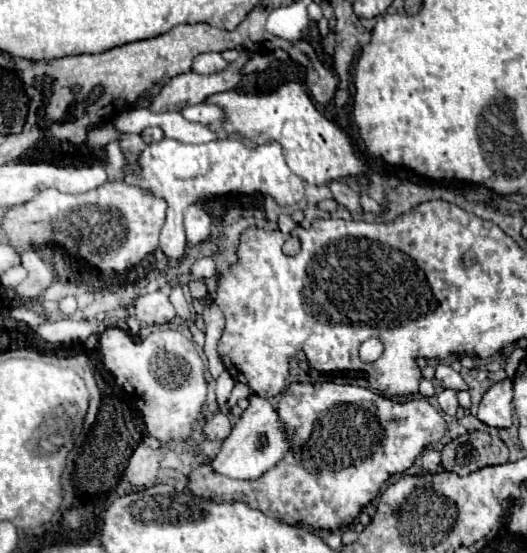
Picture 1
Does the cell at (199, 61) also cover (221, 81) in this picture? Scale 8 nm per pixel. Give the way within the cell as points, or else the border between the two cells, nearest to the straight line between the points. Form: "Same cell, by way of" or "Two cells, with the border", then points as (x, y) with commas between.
Two cells, with the border (192, 71), (203, 75), (215, 74), (216, 72), (221, 72), (222, 70), (225, 70), (229, 66), (229, 63)

